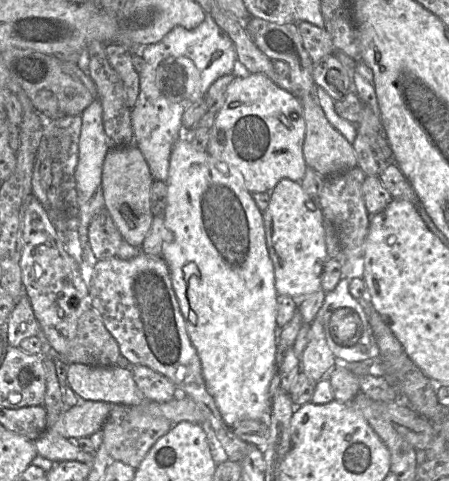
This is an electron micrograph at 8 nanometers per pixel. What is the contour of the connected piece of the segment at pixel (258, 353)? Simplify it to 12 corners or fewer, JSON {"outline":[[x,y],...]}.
{"outline":[[185,133],[162,257],[225,424],[269,421],[263,212]]}

